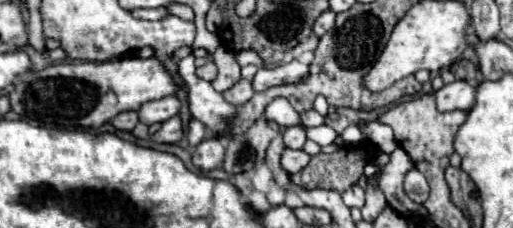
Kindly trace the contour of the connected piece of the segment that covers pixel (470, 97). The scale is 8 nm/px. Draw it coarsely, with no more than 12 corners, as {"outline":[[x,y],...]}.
{"outline":[[454,81],[434,93],[438,111],[470,111],[476,91]]}

